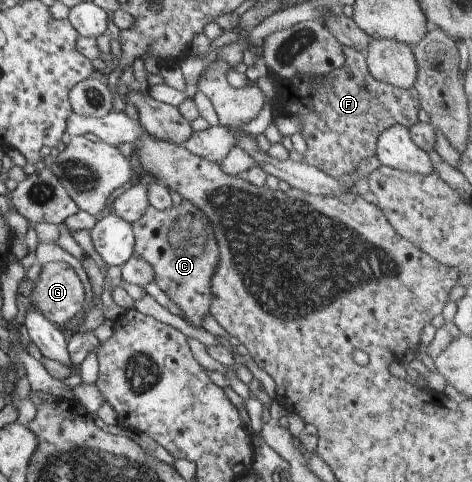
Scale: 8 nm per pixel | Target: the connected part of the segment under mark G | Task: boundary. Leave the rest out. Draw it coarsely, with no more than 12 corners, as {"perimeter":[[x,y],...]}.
{"perimeter":[[66,262],[46,263],[30,302],[57,326],[80,312],[84,286]]}

